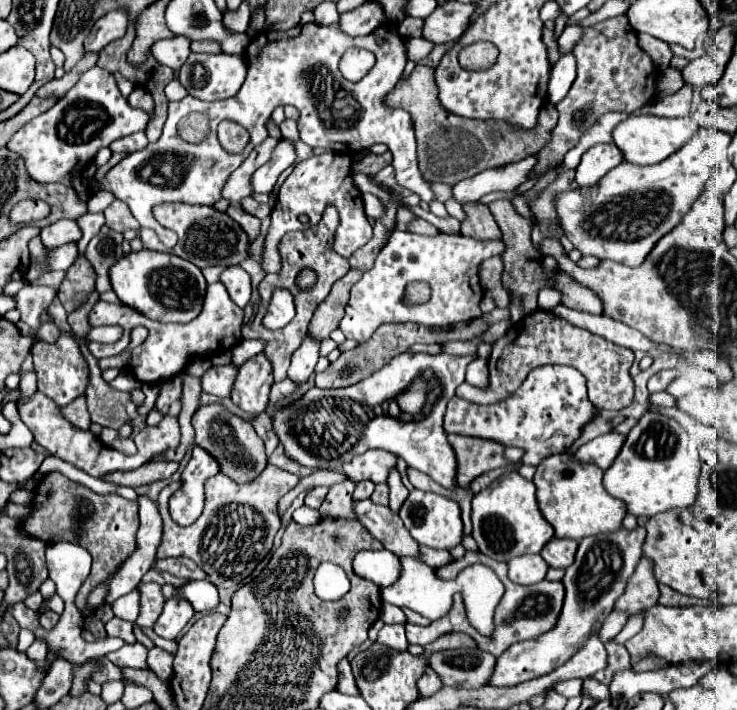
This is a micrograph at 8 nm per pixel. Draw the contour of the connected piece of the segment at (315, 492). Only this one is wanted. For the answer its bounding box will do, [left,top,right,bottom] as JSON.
[305,487,329,509]

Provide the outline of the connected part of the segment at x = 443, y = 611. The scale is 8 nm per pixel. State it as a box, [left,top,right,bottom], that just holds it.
[381,557,457,621]

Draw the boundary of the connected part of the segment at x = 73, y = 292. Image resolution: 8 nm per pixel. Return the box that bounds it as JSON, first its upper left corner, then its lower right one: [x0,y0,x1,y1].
[57,257,95,313]

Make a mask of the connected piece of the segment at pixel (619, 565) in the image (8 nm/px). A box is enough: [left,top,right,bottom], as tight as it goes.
[487,529,645,687]

